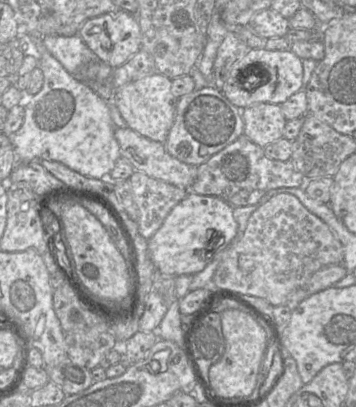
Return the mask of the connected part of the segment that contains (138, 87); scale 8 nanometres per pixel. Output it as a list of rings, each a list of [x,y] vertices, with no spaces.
[[[155,73],[139,80],[129,82],[120,88],[113,88],[113,103],[117,106],[127,127],[138,134],[164,143],[173,125],[178,98],[171,90],[172,79]]]

